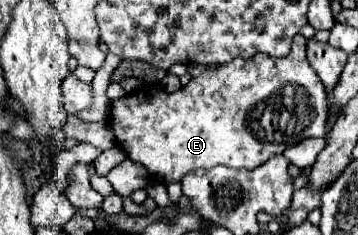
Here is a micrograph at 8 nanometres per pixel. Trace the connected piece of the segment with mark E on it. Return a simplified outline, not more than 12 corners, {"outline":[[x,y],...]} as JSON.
{"outline":[[297,34],[111,102],[127,156],[165,186],[253,170],[325,136]]}

